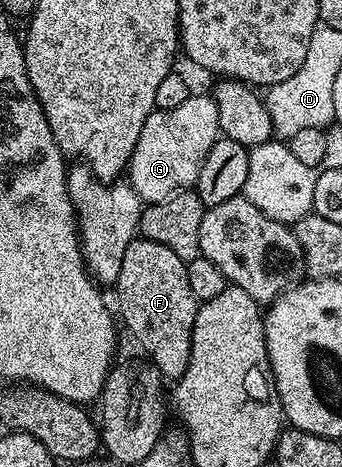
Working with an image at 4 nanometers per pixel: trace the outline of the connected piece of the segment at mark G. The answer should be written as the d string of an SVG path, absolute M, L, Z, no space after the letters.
M192 93L182 105L177 105L177 109L152 111L141 128L141 137L137 137L126 178L144 204L165 201L179 191L194 188L201 165L205 165L209 149L213 149L219 138L221 132L214 98L210 94Z

